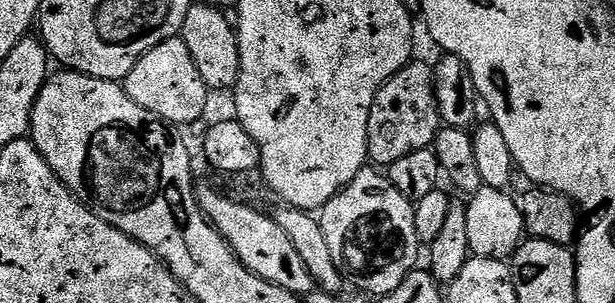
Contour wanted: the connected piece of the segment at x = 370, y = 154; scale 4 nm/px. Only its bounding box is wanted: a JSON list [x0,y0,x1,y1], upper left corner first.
[367,60,441,167]

